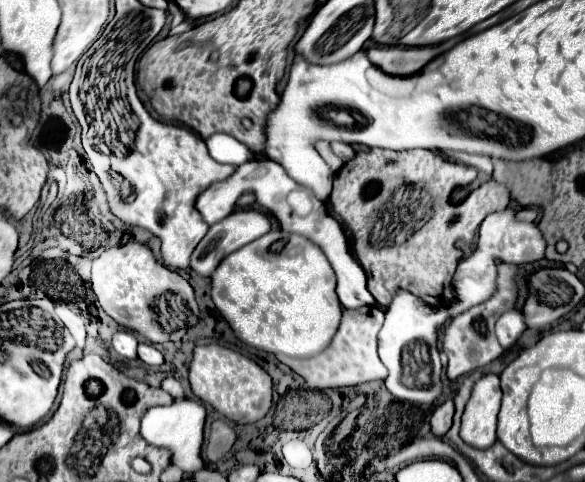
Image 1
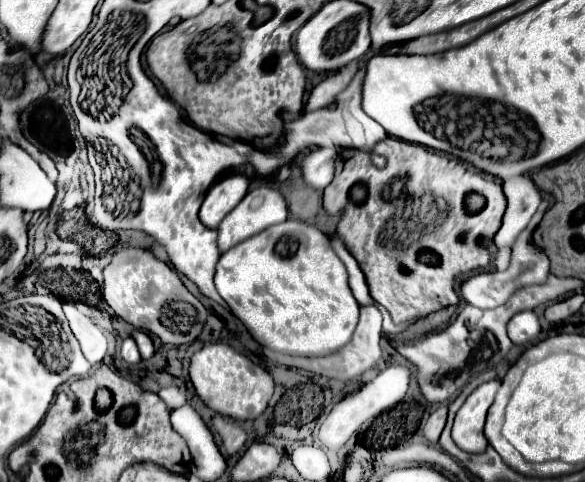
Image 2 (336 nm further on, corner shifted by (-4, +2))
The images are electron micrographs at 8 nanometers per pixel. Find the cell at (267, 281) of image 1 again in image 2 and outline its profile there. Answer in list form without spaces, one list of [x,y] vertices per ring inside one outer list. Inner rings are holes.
[[[286,220],[224,252],[216,264],[214,283],[228,302],[232,314],[248,328],[252,338],[276,352],[292,356],[326,356],[350,342],[358,324],[360,306],[350,292],[348,274],[342,260],[332,250],[330,238],[316,226],[300,220]]]

